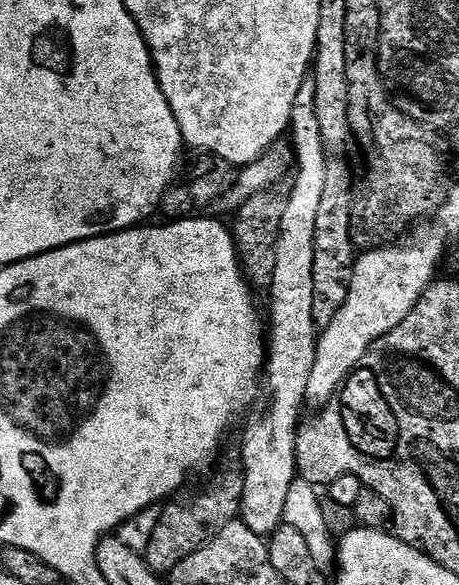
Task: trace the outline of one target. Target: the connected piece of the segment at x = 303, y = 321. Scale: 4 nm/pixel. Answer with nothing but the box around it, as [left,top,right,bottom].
[239,127,327,539]

